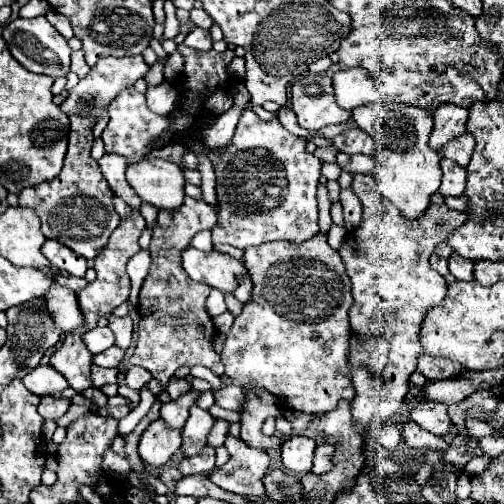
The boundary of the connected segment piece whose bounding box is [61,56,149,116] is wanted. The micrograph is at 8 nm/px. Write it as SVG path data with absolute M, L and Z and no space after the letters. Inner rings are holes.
M125 56L125 58L101 58L93 68L91 72L79 80L79 84L69 92L69 98L61 104L61 110L71 114L81 114L81 116L87 116L87 114L95 114L99 116L101 108L111 102L121 90L133 86L139 78L143 78L147 74L149 66L145 64L143 56Z

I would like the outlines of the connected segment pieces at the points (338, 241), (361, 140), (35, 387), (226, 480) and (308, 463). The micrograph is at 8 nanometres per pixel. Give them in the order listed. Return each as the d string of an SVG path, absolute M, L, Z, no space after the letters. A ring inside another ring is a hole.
M332 224L328 234L327 241L328 244L334 249L338 250L343 243L343 239L345 239L347 235L347 230L344 226L338 226L336 224Z
M353 128L353 130L347 130L347 132L339 134L339 136L335 136L333 146L339 152L345 152L349 156L353 156L353 154L375 156L375 152L377 152L377 146L375 146L373 138L367 132L363 132L361 128Z
M41 364L33 372L29 372L23 378L23 384L37 396L43 396L45 392L61 392L67 388L67 380L49 364Z
M227 436L225 446L231 458L223 468L213 470L210 480L223 490L243 496L255 496L255 488L265 488L263 476L269 466L267 452L249 448L243 440L233 436Z
M291 436L281 446L281 458L283 466L293 472L309 472L313 466L313 452L315 452L315 440L307 436Z

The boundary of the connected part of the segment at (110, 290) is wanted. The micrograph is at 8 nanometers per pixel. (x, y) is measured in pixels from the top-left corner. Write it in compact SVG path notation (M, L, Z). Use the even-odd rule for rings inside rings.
M131 212L127 218L123 218L119 222L119 226L115 228L115 232L111 234L107 246L103 248L103 252L95 258L95 270L97 270L97 280L87 284L83 290L77 292L79 296L79 304L81 304L81 310L85 314L85 320L87 320L87 326L93 328L97 324L97 312L101 314L109 314L115 306L121 306L123 302L127 302L129 298L129 290L131 290L131 280L127 276L127 262L133 254L137 254L141 248L139 248L139 236L145 228L145 220L139 212Z

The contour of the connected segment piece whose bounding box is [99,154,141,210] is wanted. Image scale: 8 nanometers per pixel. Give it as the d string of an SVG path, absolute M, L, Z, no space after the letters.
M103 154L101 160L99 160L99 166L101 166L101 172L103 176L107 178L111 190L121 196L129 206L131 210L139 210L141 206L141 198L135 194L135 190L127 184L125 180L125 168L127 168L127 160L123 156L109 156L109 154Z

